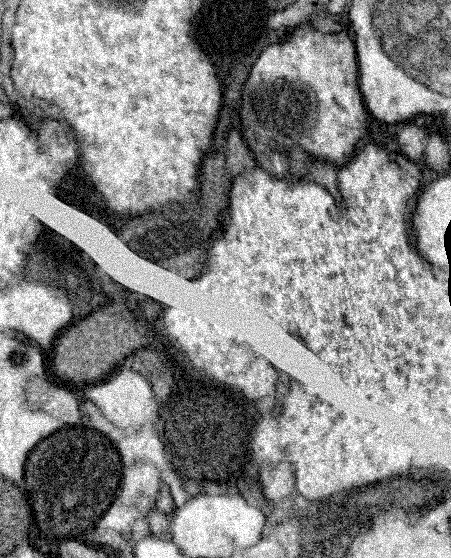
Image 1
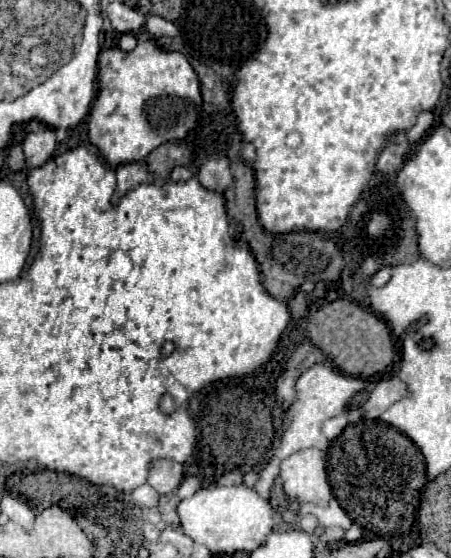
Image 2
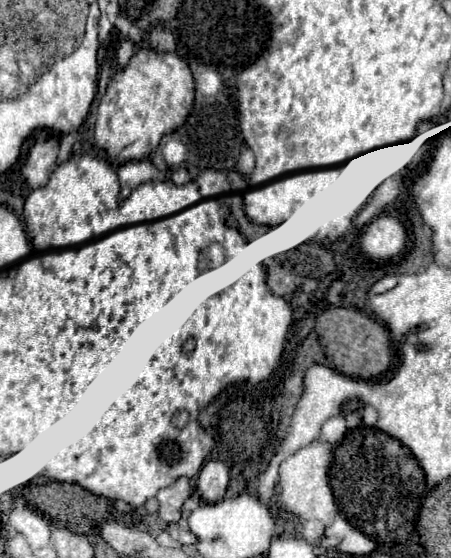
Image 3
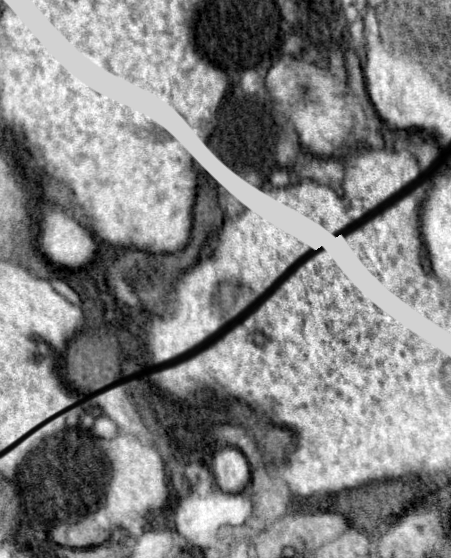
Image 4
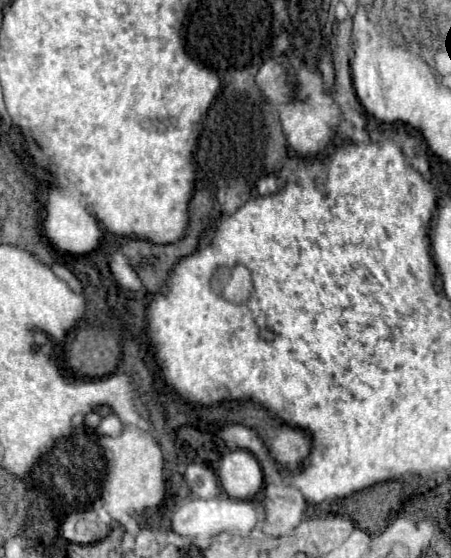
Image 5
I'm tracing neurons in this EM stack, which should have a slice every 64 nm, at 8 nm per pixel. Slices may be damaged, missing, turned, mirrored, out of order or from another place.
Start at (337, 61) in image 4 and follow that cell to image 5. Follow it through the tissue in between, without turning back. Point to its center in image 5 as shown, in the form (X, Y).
(326, 67)

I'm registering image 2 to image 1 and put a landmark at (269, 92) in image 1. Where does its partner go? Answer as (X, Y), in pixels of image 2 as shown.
(181, 99)

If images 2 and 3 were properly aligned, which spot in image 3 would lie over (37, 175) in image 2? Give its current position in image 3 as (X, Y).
(39, 196)

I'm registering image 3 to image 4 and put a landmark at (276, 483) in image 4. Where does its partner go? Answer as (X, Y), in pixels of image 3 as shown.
(166, 498)

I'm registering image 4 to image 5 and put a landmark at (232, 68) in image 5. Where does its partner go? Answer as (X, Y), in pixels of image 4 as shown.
(241, 70)

